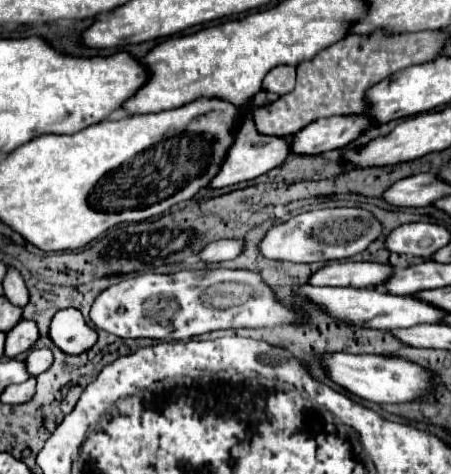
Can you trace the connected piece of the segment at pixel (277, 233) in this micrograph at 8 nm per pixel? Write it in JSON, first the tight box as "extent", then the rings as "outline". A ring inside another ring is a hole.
{"extent":[261,207,381,263],"outline":[[[335,207],[301,213],[283,225],[273,227],[261,241],[261,253],[269,259],[311,263],[329,259],[347,259],[363,253],[381,235],[381,221],[361,207]]]}

